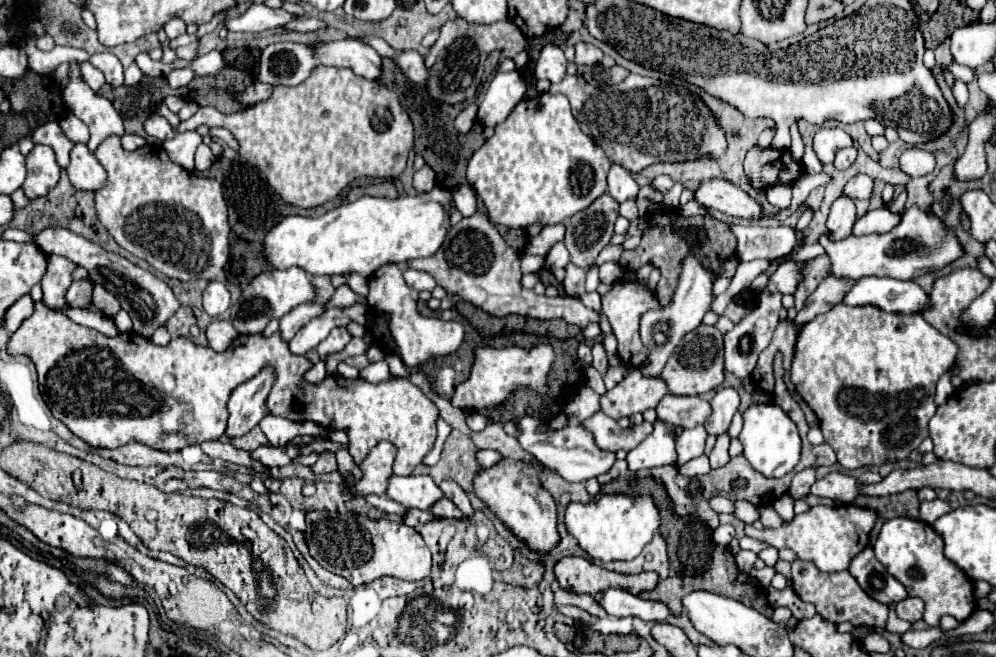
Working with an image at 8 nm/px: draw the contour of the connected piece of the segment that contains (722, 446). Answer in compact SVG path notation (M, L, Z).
M727 432L719 434L719 436L717 436L717 444L715 444L713 452L709 454L709 460L711 460L711 468L719 468L719 466L725 466L725 464L729 462L729 446L729 434L727 434Z

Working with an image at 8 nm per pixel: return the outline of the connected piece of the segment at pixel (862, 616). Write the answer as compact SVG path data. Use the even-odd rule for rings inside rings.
M795 560L791 562L791 582L793 582L793 590L797 592L797 596L805 602L815 604L817 614L821 614L825 620L833 624L851 622L853 626L875 626L875 628L885 628L887 624L889 606L869 598L847 570L821 572L813 562Z

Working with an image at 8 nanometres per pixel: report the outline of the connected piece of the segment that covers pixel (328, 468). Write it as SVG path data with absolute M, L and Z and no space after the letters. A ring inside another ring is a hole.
M323 452L323 454L319 456L319 460L313 464L313 470L315 470L315 474L323 474L323 472L333 472L333 470L337 470L335 454Z

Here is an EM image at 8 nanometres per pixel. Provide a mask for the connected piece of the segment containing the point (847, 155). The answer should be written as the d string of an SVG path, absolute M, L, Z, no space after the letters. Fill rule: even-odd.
M843 148L843 150L837 152L833 164L835 164L837 170L847 170L855 162L855 158L857 158L857 150L855 148Z

